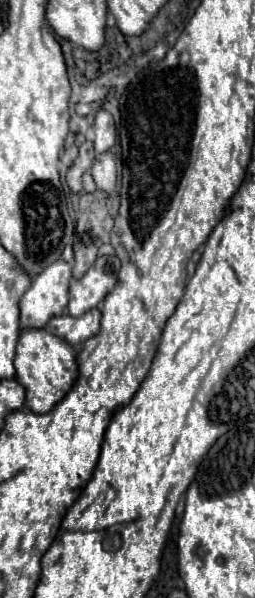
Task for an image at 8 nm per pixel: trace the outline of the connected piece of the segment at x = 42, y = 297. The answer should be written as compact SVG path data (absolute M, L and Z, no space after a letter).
M60 259L32 281L20 299L20 329L42 329L52 317L64 315L70 277L72 267Z

